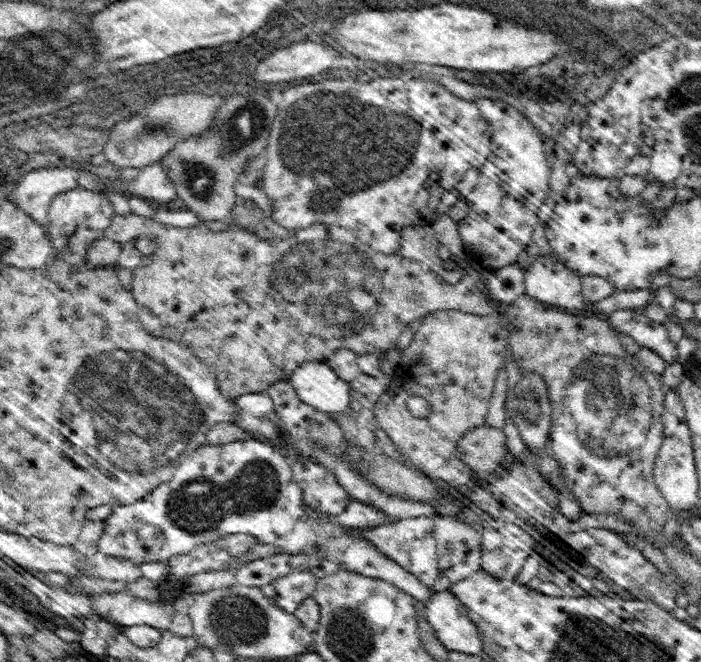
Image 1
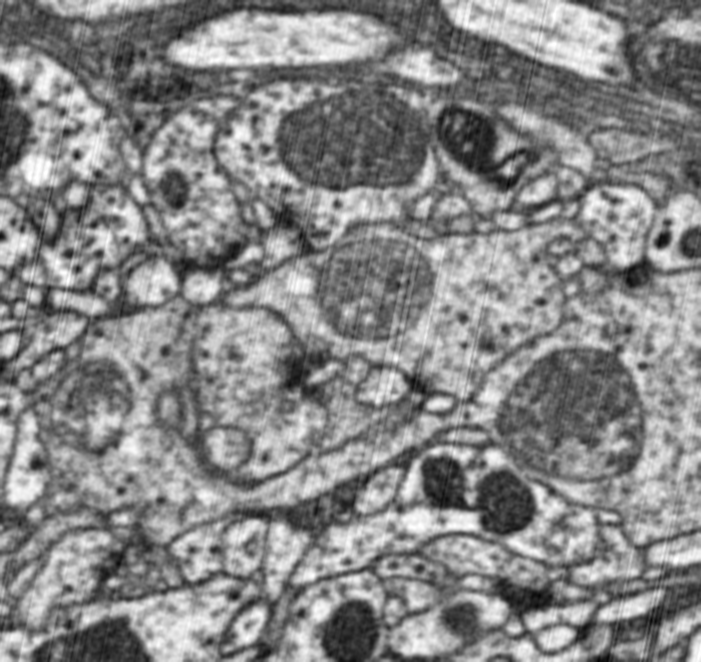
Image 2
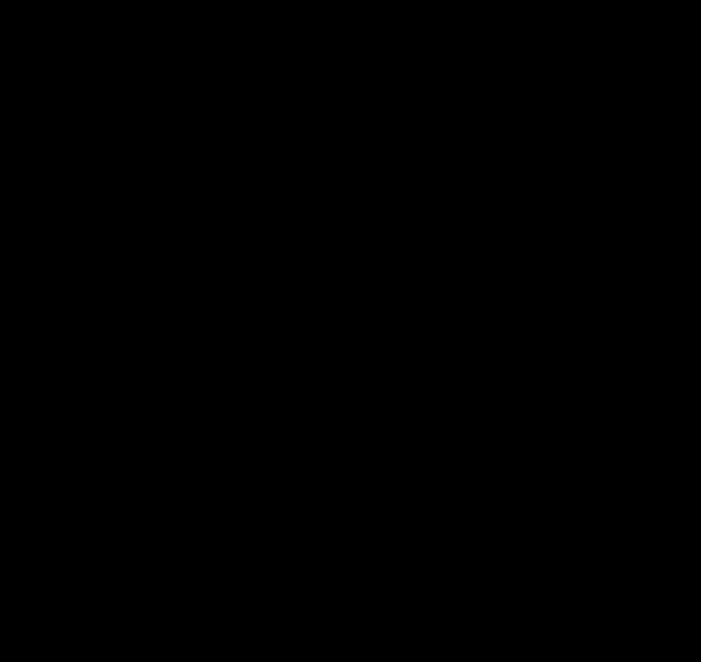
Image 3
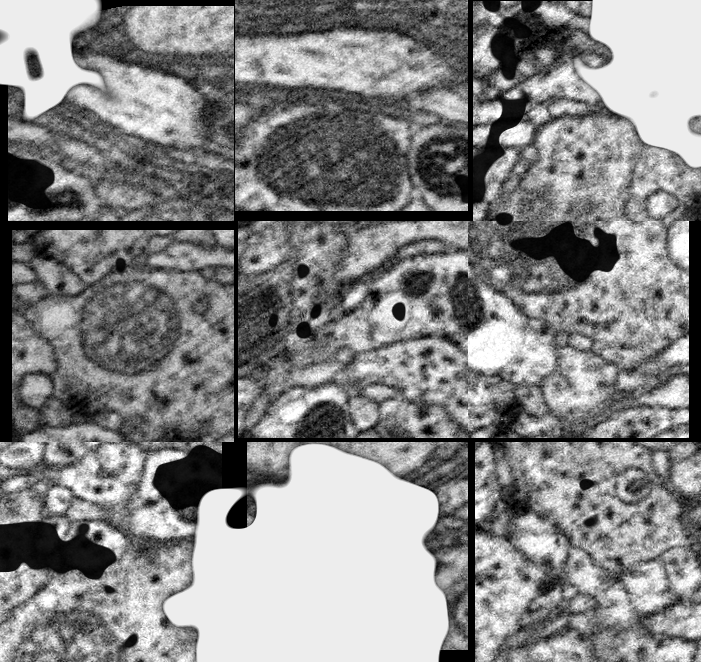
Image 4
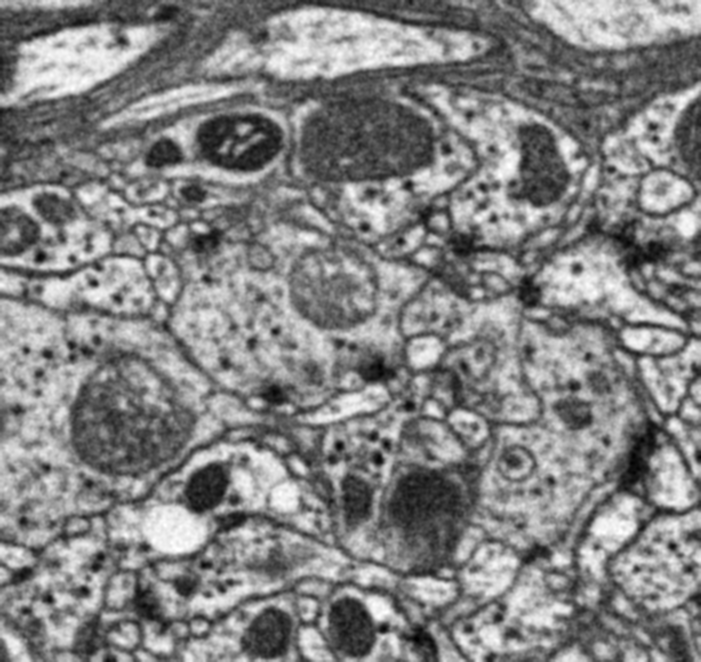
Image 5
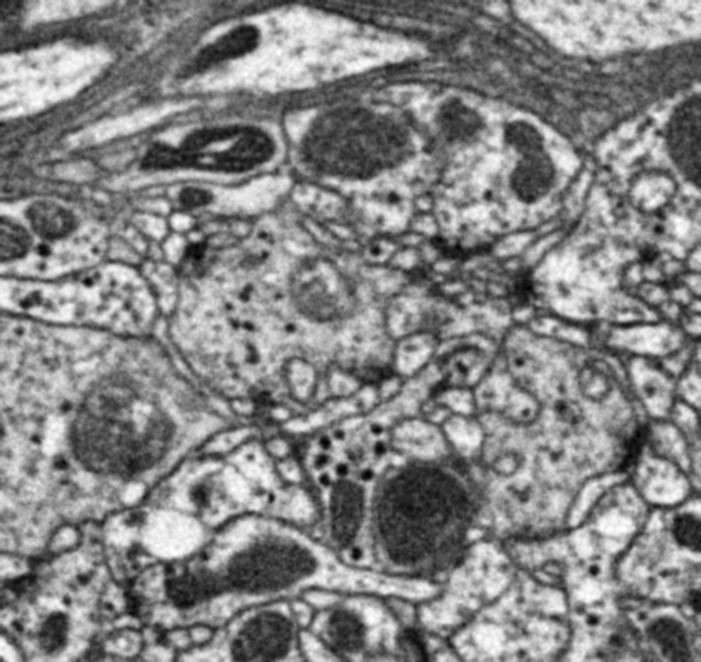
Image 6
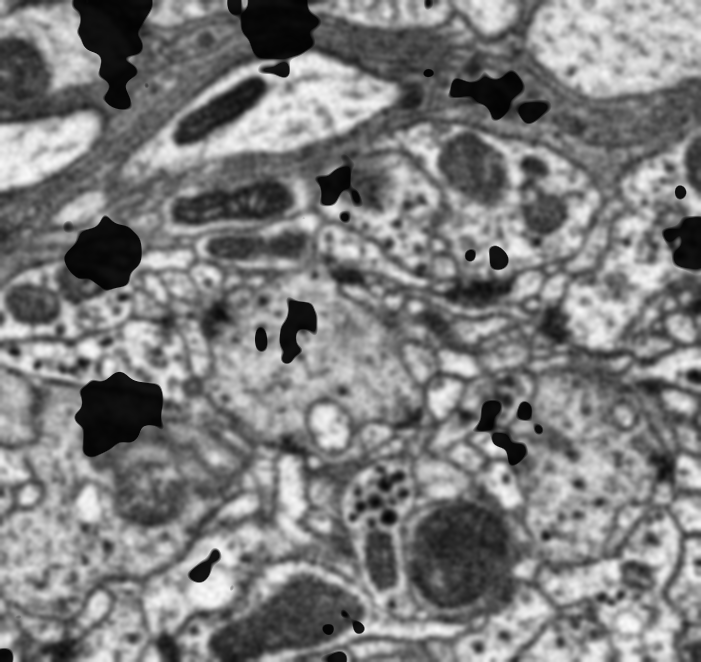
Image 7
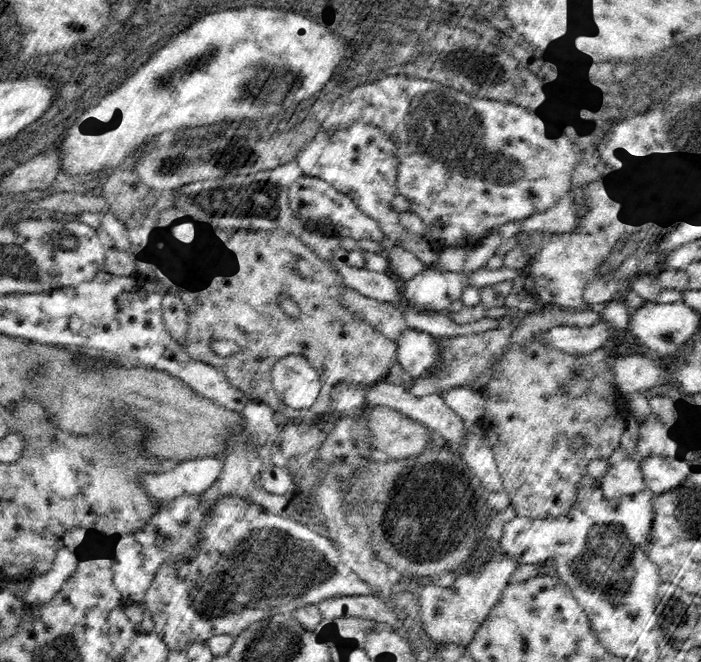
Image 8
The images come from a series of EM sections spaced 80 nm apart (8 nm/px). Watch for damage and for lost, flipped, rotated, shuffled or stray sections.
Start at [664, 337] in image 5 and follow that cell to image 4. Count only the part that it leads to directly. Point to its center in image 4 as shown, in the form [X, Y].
[518, 133]

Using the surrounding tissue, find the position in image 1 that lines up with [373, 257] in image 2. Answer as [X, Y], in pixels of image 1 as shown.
[327, 257]

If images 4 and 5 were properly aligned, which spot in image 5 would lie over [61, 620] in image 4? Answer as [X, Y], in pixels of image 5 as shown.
[141, 357]

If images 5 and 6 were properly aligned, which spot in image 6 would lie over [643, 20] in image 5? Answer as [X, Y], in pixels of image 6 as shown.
[629, 17]

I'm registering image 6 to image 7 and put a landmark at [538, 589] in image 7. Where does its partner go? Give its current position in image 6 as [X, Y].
[499, 553]

